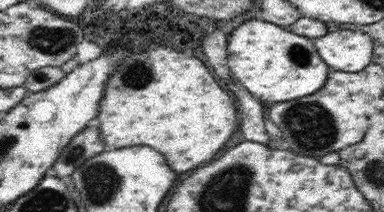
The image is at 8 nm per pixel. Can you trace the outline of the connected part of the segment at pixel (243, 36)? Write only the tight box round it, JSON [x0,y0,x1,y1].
[227,17,331,107]

